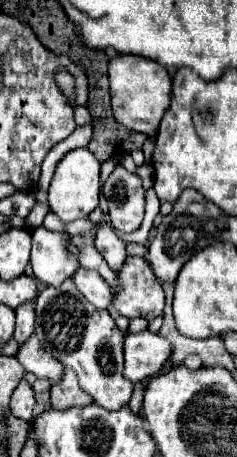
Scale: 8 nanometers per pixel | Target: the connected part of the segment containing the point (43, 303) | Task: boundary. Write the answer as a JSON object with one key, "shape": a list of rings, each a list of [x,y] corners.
{"shape":[[[65,280],[61,286],[47,286],[35,300],[35,334],[41,342],[41,346],[51,354],[61,360],[67,368],[75,370],[81,388],[105,410],[119,410],[125,406],[131,398],[133,384],[123,378],[123,338],[125,334],[115,326],[115,320],[109,312],[101,312],[93,308],[81,296],[81,292],[75,288],[73,280]]]}

